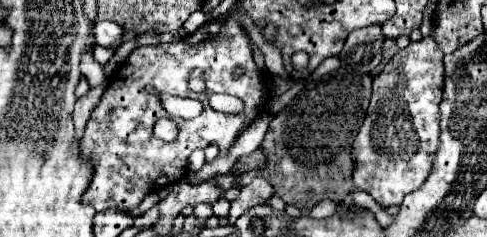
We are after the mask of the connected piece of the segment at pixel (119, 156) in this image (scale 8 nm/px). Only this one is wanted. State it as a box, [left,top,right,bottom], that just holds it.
[81,16,271,212]

